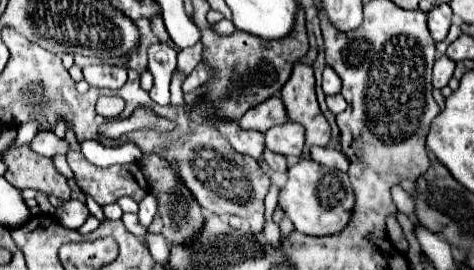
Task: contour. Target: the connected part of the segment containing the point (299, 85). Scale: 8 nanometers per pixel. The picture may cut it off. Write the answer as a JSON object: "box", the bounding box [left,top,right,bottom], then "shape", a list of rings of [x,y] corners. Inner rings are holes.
{"box":[281,63,331,159],"shape":[[[295,63],[289,81],[281,89],[281,101],[287,109],[291,121],[297,121],[307,131],[307,143],[301,153],[301,159],[309,159],[313,145],[325,147],[329,143],[331,127],[323,113],[319,111],[319,103],[315,97],[315,77],[313,69],[305,63]]]}

